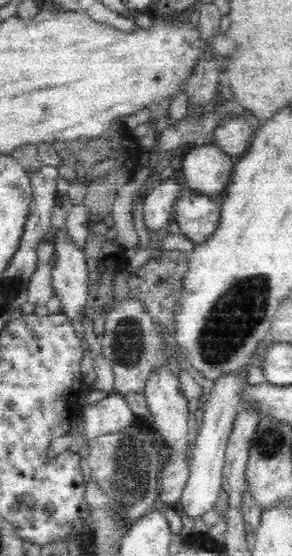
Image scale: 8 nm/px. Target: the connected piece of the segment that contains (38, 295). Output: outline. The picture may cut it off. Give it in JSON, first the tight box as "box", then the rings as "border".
{"box":[28,239,54,310],"border":[[[51,239],[40,249],[38,269],[32,275],[32,279],[28,285],[28,301],[37,305],[40,310],[54,293],[50,265],[53,243],[54,240]]]}

